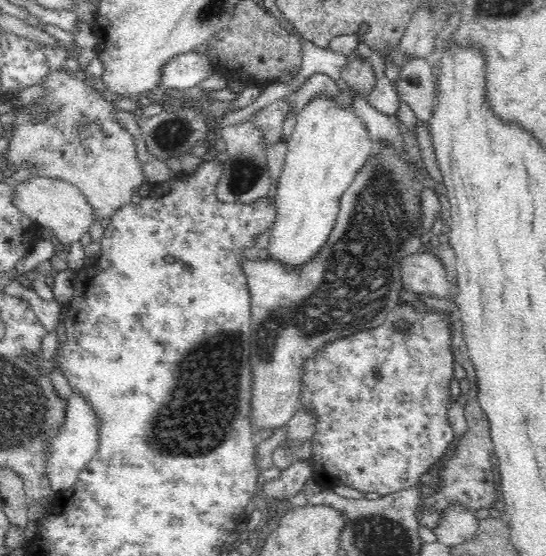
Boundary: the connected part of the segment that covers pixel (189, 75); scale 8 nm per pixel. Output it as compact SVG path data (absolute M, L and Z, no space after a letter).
M190 52L176 56L162 68L161 88L188 90L199 86L202 80L210 78L215 73L212 64L211 58L204 53Z

